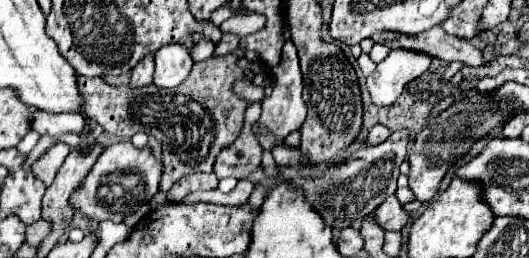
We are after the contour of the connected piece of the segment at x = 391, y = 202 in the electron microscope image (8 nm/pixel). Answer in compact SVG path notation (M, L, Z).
M391 194L377 210L375 210L377 222L383 226L383 230L401 230L407 222L411 222L411 212L403 208L403 204L397 200L395 194Z

